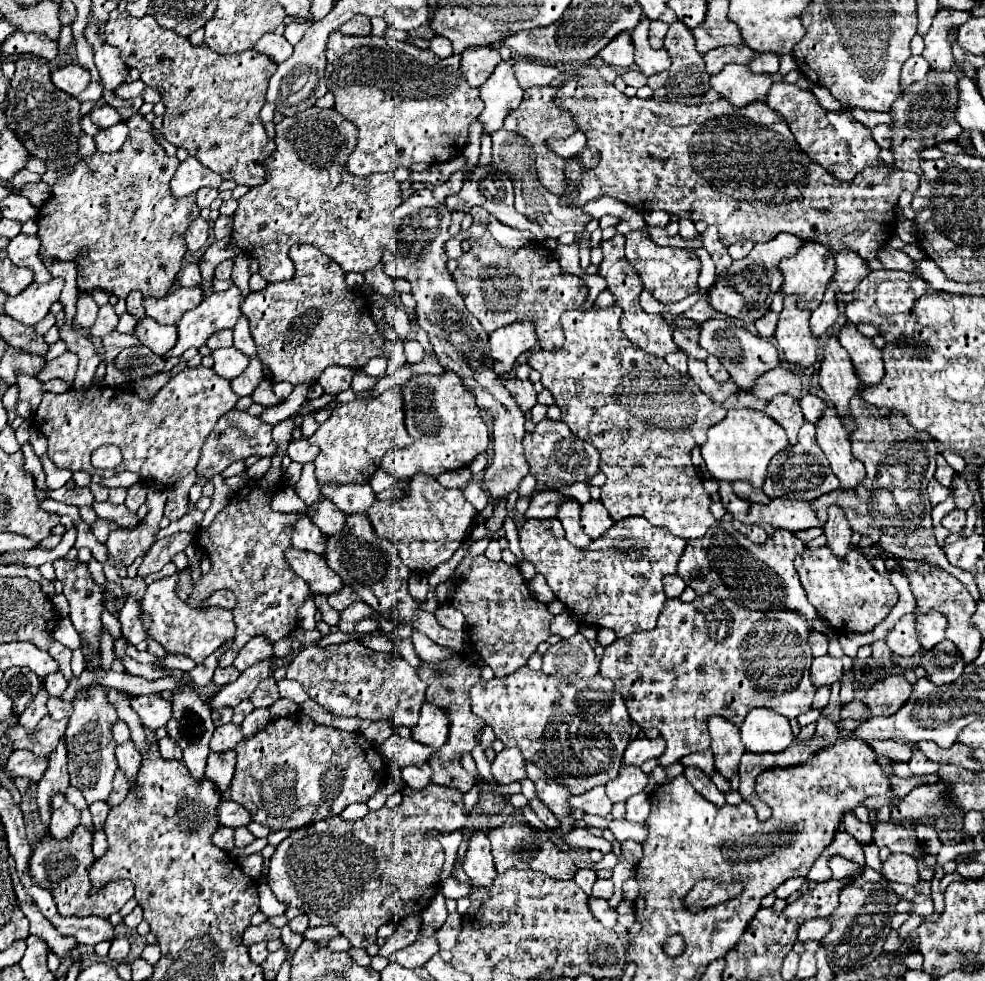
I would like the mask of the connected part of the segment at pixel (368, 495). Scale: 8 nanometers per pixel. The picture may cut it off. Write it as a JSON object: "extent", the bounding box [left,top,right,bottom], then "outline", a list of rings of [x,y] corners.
{"extent":[322,484,376,514],"outline":[[[344,484],[344,486],[322,486],[322,494],[332,500],[346,514],[364,514],[376,502],[370,484]]]}

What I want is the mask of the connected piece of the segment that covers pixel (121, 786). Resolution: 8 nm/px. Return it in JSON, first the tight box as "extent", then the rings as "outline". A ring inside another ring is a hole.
{"extent":[106,770,130,808],"outline":[[[118,770],[116,776],[114,776],[114,788],[112,788],[112,792],[110,792],[106,804],[108,804],[110,808],[116,806],[116,804],[120,804],[120,802],[128,796],[128,792],[130,792],[130,786],[128,786],[128,782],[124,780],[124,774]]]}

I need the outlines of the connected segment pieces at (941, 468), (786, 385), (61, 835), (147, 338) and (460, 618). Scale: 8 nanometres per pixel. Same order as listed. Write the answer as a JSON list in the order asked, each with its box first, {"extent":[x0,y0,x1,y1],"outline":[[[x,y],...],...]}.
[{"extent":[934,454,954,486],"outline":[[[938,454],[938,456],[936,456],[936,464],[938,464],[938,468],[936,468],[936,476],[934,476],[934,478],[938,478],[942,484],[950,486],[950,480],[952,480],[954,470],[948,466],[948,462],[944,460],[944,456],[942,456],[942,454]]]},{"extent":[746,368,800,400],"outline":[[[774,368],[762,376],[756,378],[754,386],[750,390],[746,390],[748,394],[754,394],[756,398],[762,400],[770,400],[776,394],[790,394],[790,396],[798,396],[800,394],[800,380],[796,378],[794,372],[790,372],[788,368]]]},{"extent":[50,794,80,840],"outline":[[[64,794],[52,798],[52,822],[50,822],[50,836],[56,840],[66,840],[74,834],[80,824],[80,810],[66,802]]]},{"extent":[134,316,176,356],"outline":[[[146,316],[146,318],[138,320],[138,324],[134,328],[134,336],[144,346],[148,346],[154,354],[160,354],[162,356],[176,342],[176,328],[174,326],[158,324],[156,320],[152,320],[152,318]]]},{"extent":[434,604,466,630],"outline":[[[452,604],[440,606],[434,616],[436,616],[436,620],[438,620],[442,626],[446,626],[446,628],[450,628],[450,630],[464,630],[464,628],[466,628],[466,624],[464,624],[464,614],[462,614],[458,608],[454,608]]]}]

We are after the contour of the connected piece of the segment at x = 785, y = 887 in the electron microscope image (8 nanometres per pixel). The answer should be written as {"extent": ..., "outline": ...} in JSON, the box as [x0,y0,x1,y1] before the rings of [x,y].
{"extent":[774,878,806,900],"outline":[[[788,878],[786,882],[782,882],[782,884],[774,890],[774,894],[776,894],[776,898],[786,900],[790,894],[794,894],[796,890],[800,890],[804,882],[806,882],[806,878]]]}

